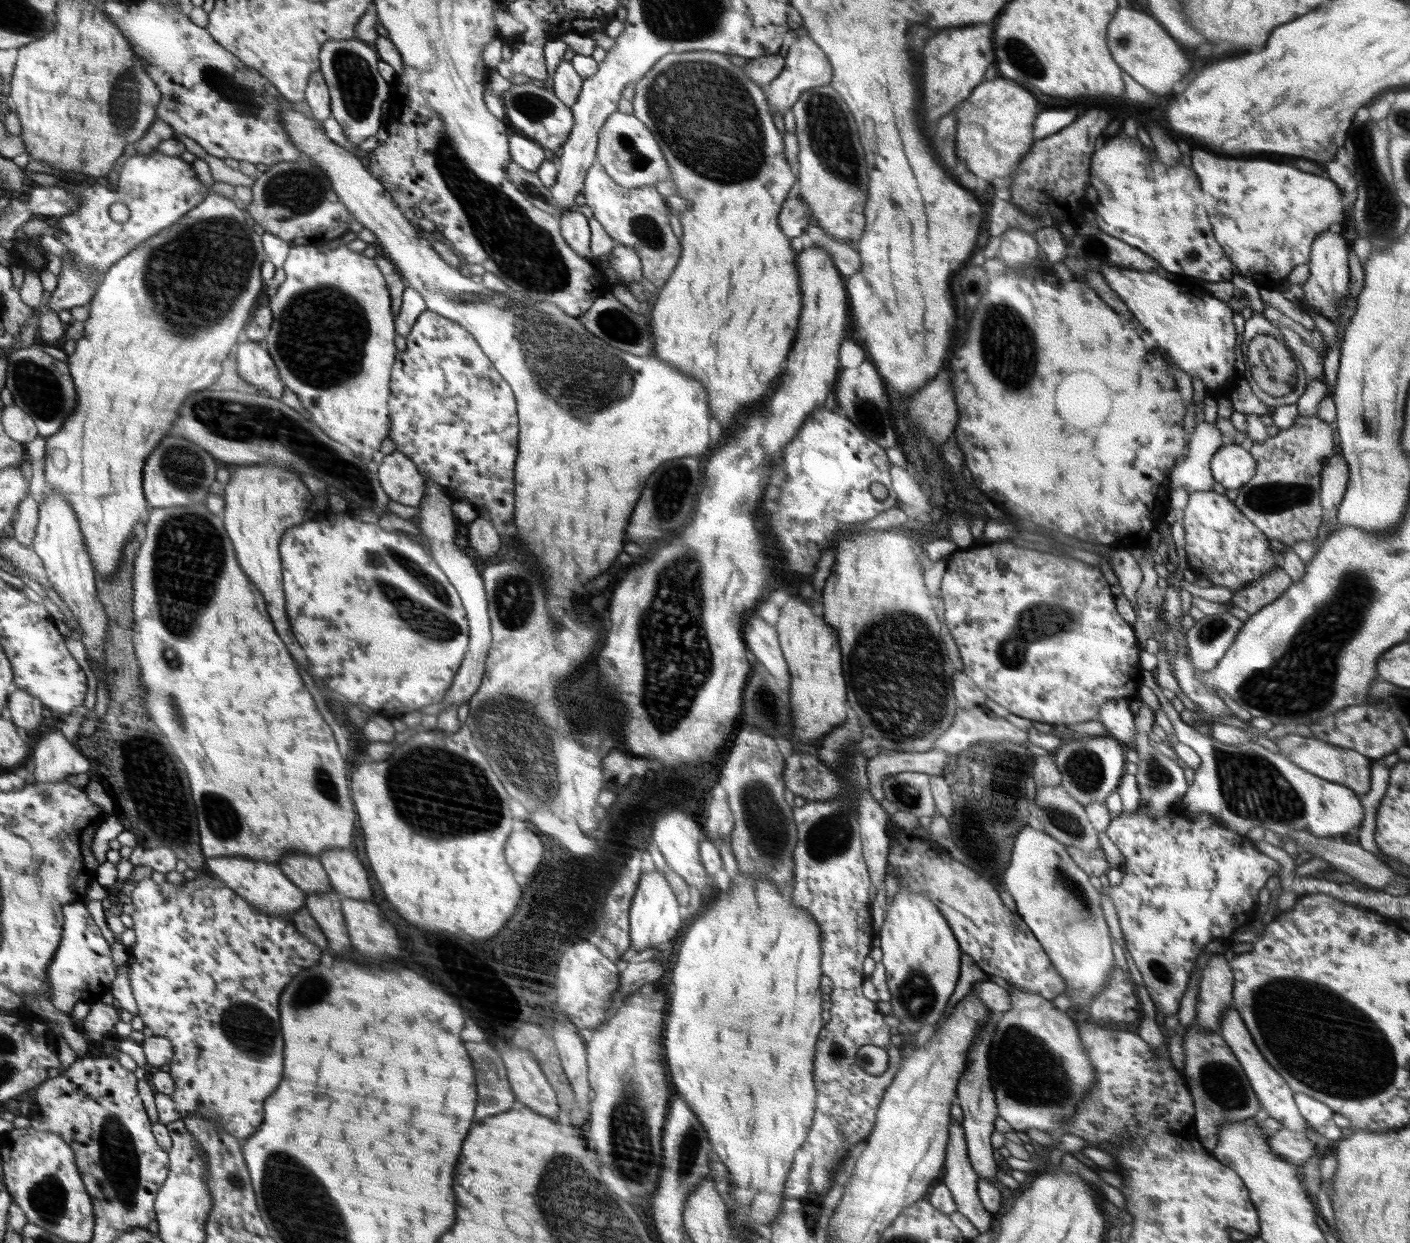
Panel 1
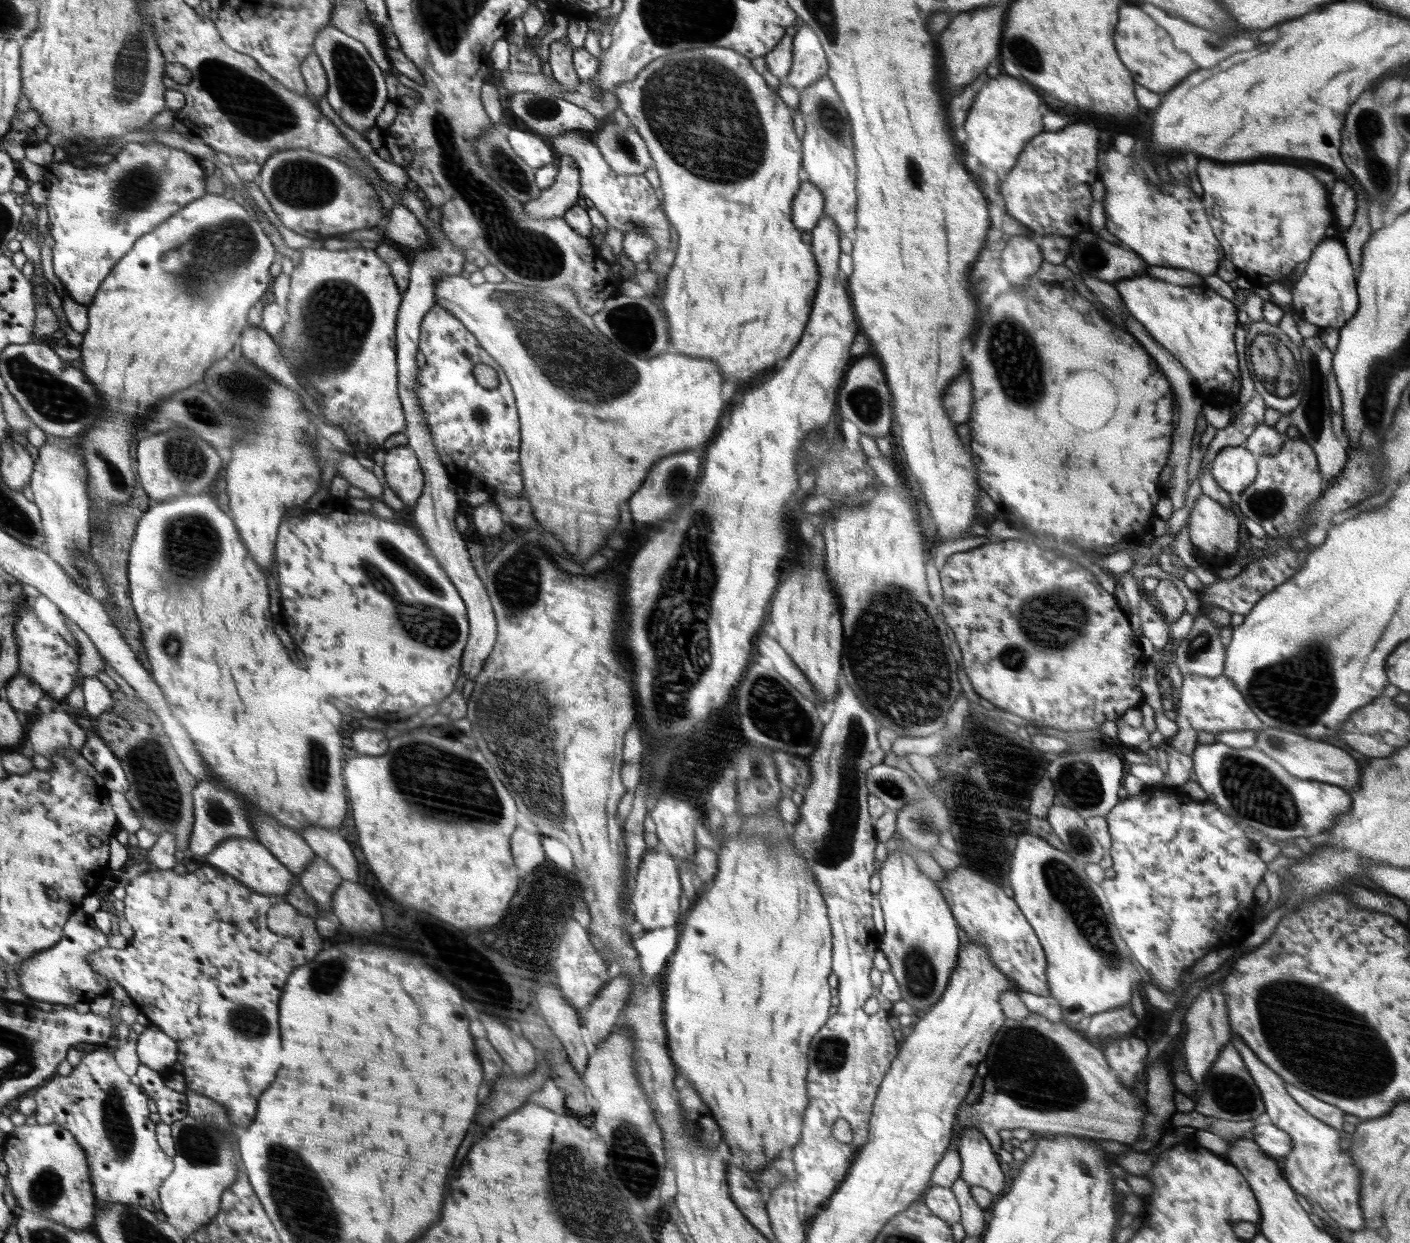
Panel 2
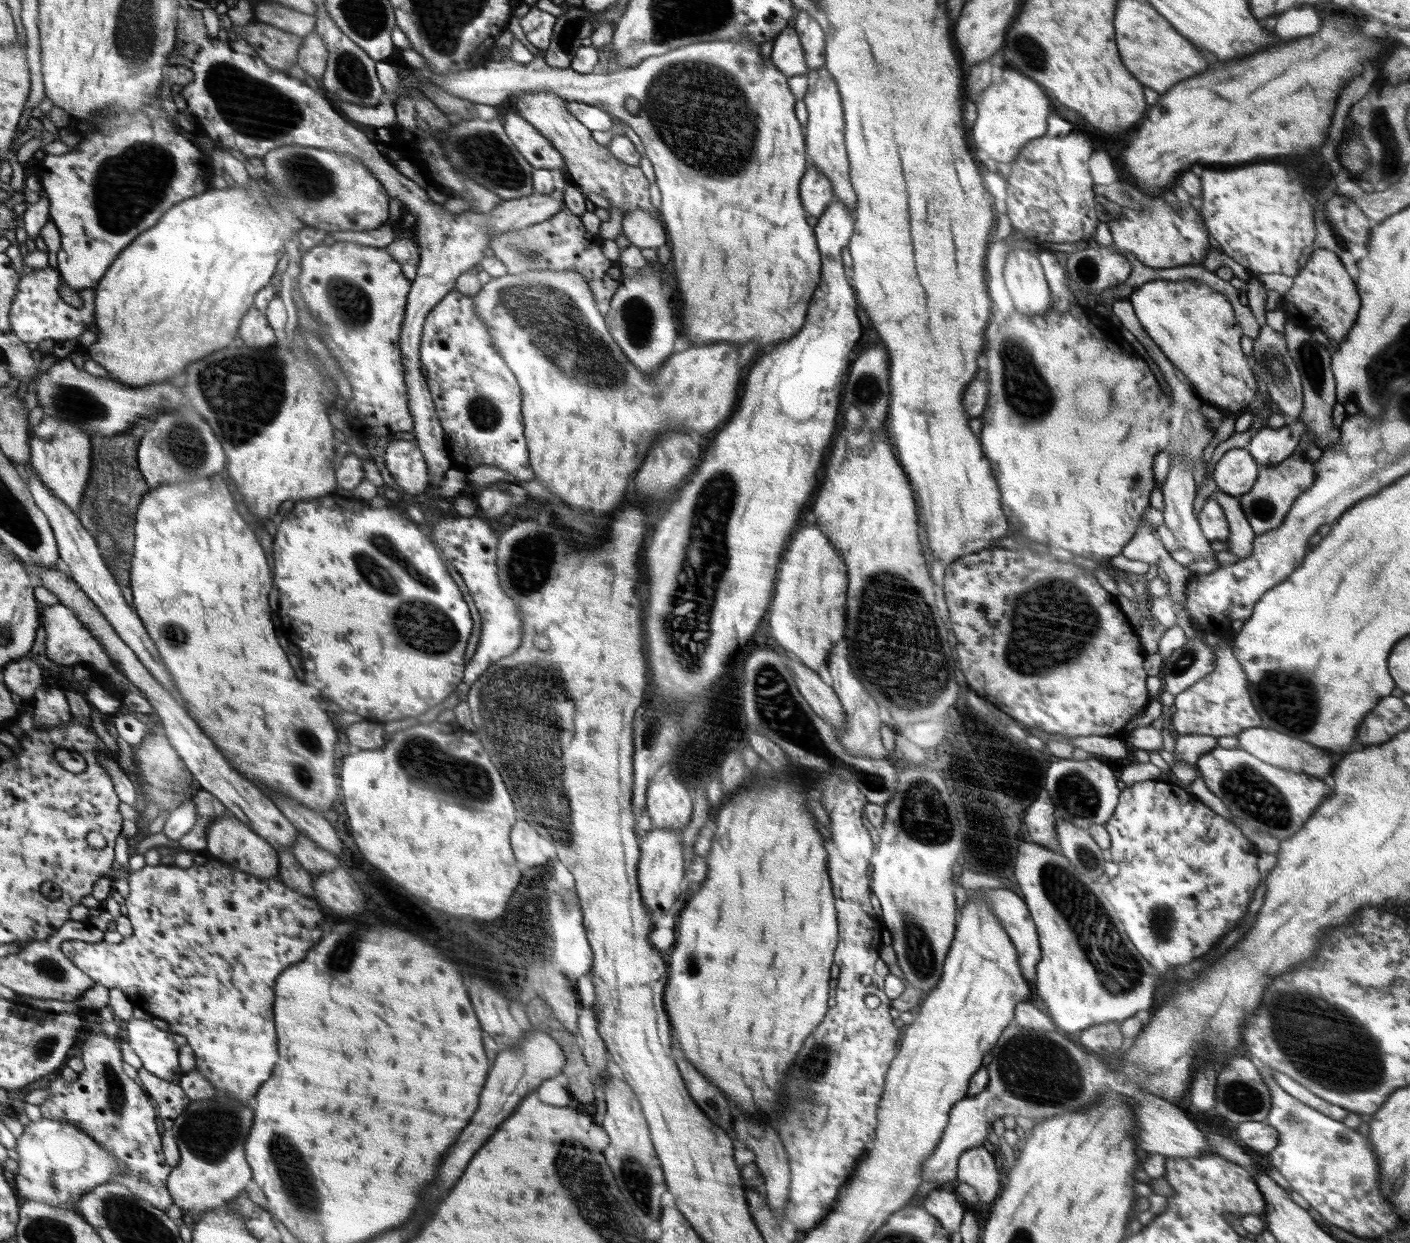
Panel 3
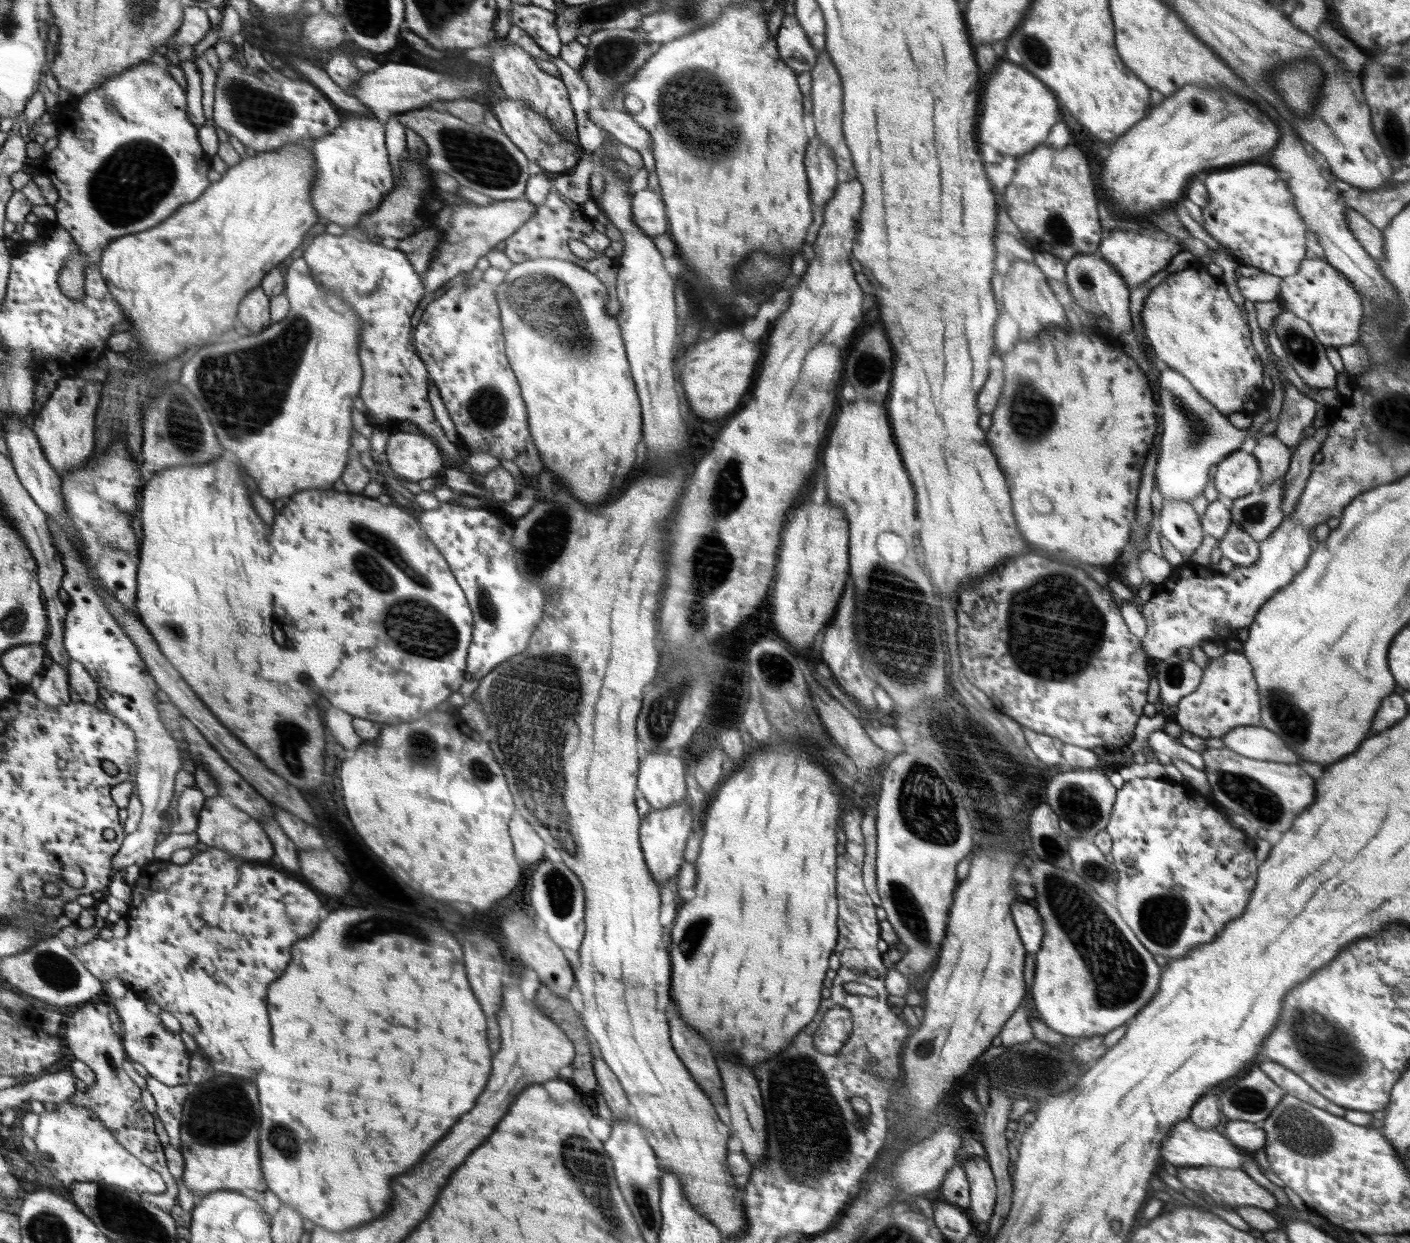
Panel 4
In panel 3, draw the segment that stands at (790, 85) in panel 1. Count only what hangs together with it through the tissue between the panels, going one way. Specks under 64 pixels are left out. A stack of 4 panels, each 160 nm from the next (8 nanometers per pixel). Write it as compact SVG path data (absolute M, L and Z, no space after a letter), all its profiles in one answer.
M800 10L796 13L794 30L798 33L804 60L808 71L818 70L825 66L825 36L820 25L810 18L808 12Z

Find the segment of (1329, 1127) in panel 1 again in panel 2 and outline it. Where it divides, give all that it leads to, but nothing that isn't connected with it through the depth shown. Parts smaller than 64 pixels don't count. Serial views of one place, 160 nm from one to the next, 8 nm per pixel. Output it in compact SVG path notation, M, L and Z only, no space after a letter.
M1285 1083L1287 1093L1295 1100L1298 1105L1302 1106L1306 1112L1325 1122L1328 1126L1334 1127L1341 1131L1344 1124L1344 1112L1342 1110L1318 1100L1314 1095L1310 1096L1304 1090L1300 1090L1297 1086Z

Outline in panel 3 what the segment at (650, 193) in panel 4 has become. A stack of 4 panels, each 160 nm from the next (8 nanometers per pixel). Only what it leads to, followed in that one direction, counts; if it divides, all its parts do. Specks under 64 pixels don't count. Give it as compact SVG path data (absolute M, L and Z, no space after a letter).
M643 210L626 212L622 224L622 234L630 240L632 246L639 249L658 248L669 245L665 225L658 218L650 216Z

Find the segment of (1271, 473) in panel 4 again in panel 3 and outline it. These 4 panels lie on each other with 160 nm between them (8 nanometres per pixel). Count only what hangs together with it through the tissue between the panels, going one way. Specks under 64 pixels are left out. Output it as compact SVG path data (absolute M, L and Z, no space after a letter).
M1290 420L1280 428L1262 427L1250 438L1245 449L1255 458L1258 466L1276 466L1294 452L1299 446L1300 436L1306 430L1301 422Z

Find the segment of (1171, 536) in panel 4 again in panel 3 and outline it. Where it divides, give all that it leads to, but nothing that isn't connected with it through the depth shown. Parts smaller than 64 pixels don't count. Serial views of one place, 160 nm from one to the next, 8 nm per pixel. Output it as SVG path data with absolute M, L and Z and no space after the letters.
M1170 455L1168 478L1161 486L1164 498L1163 519L1170 532L1175 536L1177 544L1188 549L1199 559L1209 559L1213 550L1209 540L1202 534L1197 516L1194 515L1193 502L1196 498L1196 482L1194 481L1191 466L1186 466L1180 455Z

